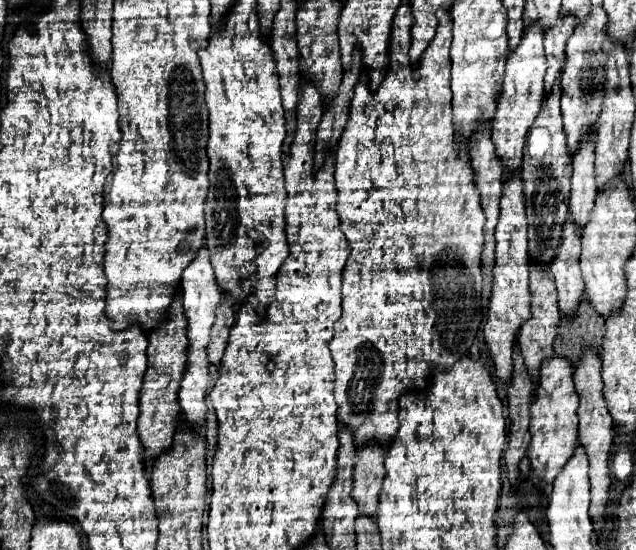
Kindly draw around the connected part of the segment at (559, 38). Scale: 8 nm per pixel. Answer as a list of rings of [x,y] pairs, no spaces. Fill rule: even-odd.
[[[561,16],[559,22],[545,34],[545,56],[547,56],[547,74],[545,74],[545,94],[551,94],[559,88],[561,72],[565,68],[565,44],[573,34],[575,18]]]

